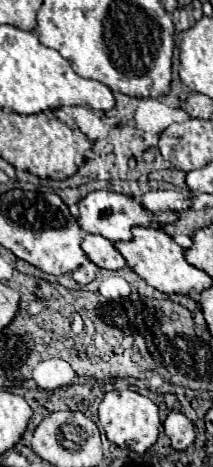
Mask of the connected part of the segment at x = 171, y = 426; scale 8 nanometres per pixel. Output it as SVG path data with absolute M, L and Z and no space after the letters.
M170 412L164 420L164 432L176 450L186 450L194 442L194 424L182 412Z

